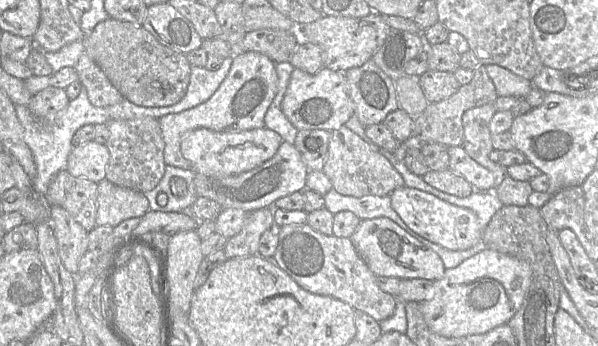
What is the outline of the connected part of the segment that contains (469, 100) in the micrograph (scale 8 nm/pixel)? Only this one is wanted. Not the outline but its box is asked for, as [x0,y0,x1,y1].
[414,65,498,146]

